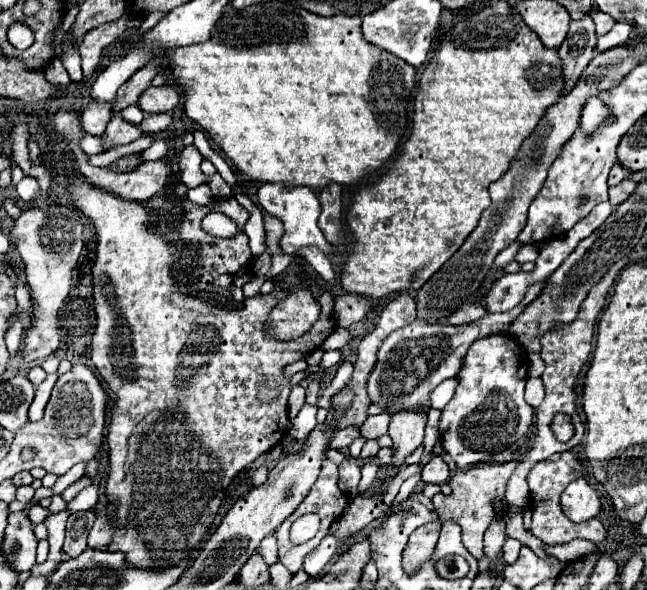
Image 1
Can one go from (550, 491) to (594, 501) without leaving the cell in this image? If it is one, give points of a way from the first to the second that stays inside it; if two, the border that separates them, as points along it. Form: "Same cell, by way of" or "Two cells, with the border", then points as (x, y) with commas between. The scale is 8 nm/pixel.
Two cells, with the border (584, 476), (568, 484), (561, 493), (561, 511), (564, 511), (564, 514), (572, 522), (577, 523), (597, 517)

